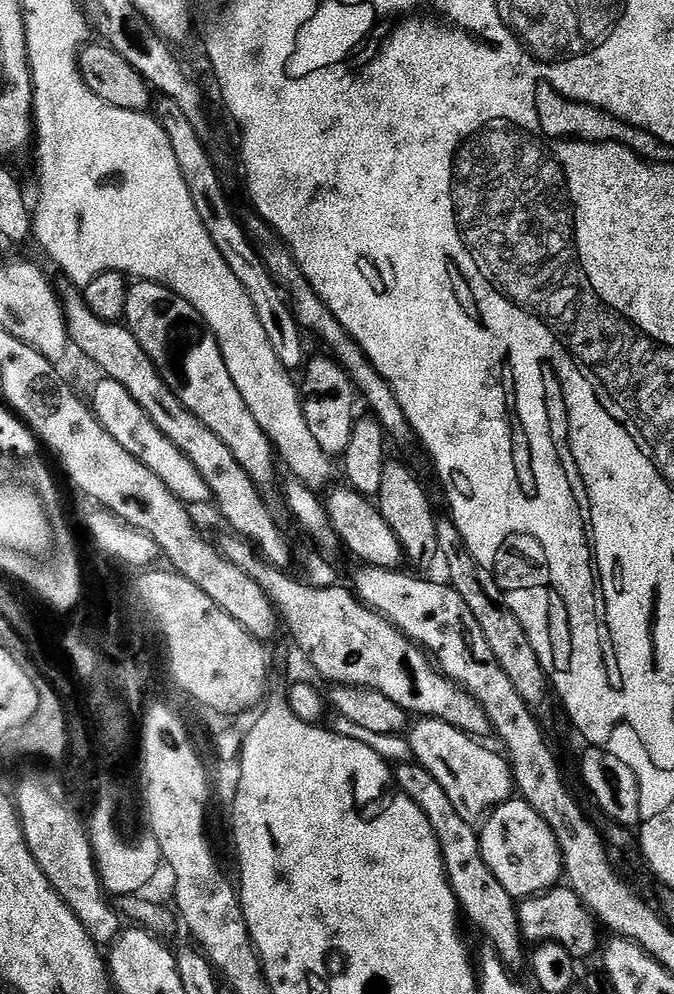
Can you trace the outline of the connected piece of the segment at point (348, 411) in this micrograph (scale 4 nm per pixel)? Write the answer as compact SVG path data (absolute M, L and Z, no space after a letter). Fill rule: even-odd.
M318 356L312 357L305 363L302 374L304 378L300 380L301 404L303 406L303 418L306 420L306 426L309 427L310 434L314 437L314 442L324 453L333 458L341 457L346 446L349 445L350 434L354 423L354 396L356 397L356 389L344 369L340 367L338 362L331 357Z

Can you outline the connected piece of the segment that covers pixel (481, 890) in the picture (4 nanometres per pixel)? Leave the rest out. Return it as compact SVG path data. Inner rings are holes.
M414 762L407 763L402 765L397 772L395 769L395 783L399 791L406 793L425 814L439 844L444 873L452 893L455 895L459 911L463 917L465 914L486 939L490 940L491 951L509 969L516 970L522 958L524 944L515 899L506 893L501 883L494 878L493 872L486 866L485 860L480 854L479 835L475 827L472 828L465 817L457 814L449 796L425 768Z

